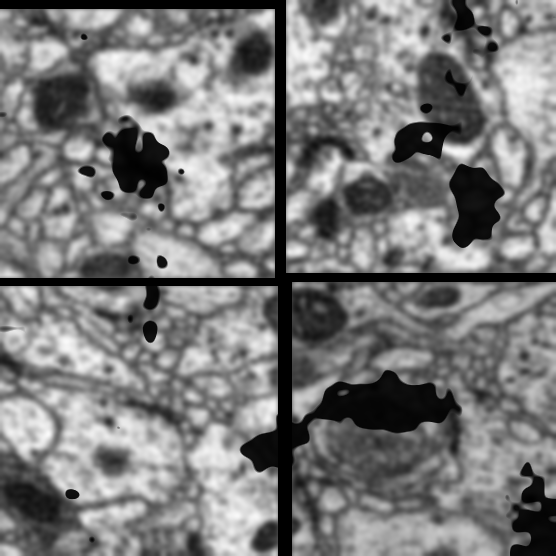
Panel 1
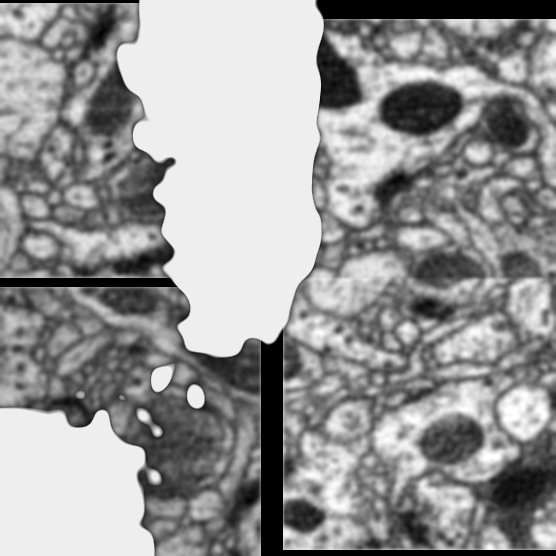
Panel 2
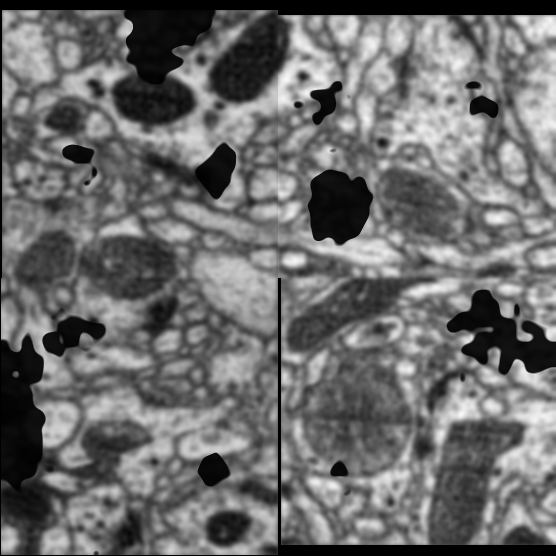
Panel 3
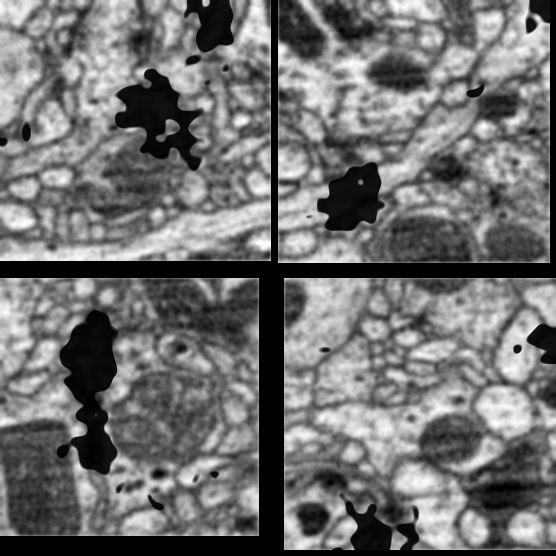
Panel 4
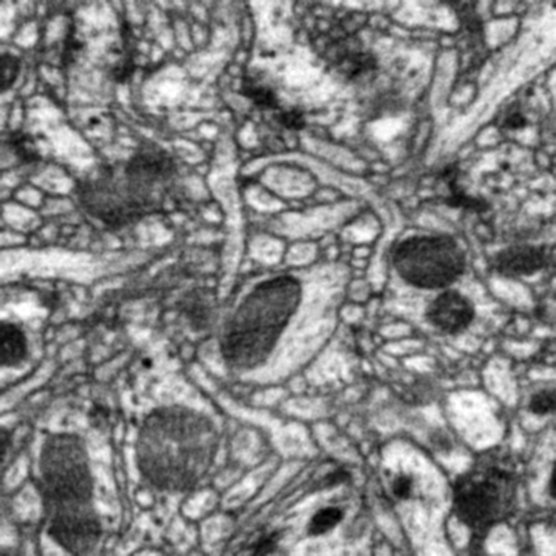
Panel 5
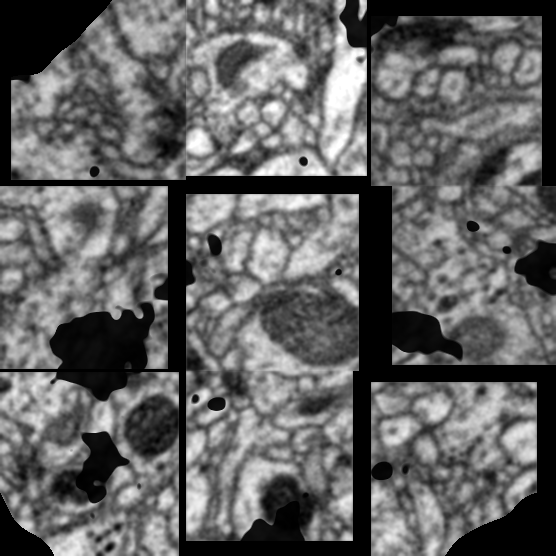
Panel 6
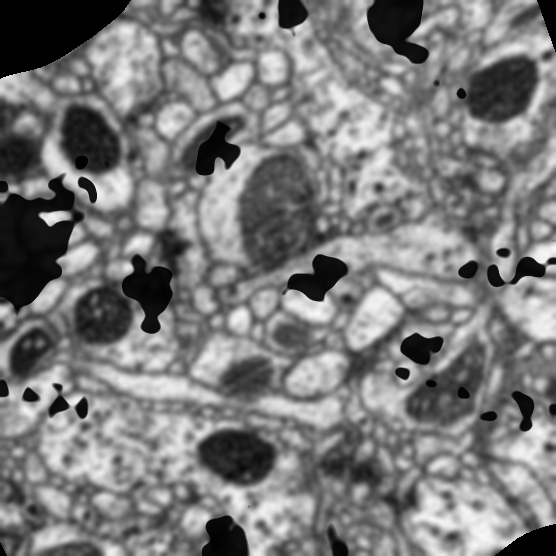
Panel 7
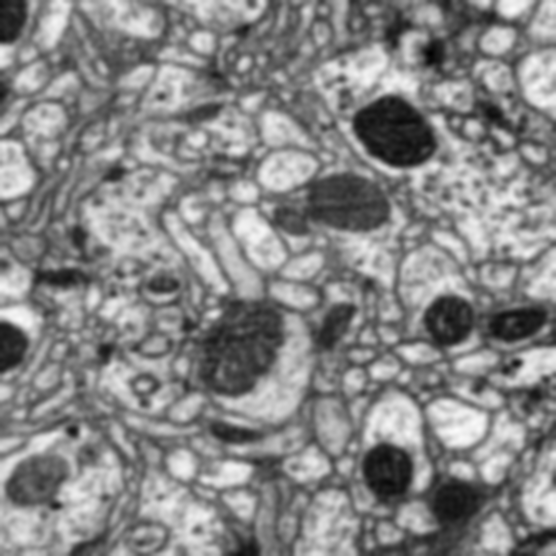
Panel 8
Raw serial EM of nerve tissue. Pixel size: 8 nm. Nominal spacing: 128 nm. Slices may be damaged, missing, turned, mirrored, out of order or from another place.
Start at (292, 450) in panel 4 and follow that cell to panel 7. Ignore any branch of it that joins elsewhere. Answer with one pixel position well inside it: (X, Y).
(231, 81)

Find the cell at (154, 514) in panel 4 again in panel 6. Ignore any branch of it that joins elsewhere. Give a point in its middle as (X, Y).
(524, 442)

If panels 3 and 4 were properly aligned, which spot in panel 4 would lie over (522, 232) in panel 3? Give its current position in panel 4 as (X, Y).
(46, 193)

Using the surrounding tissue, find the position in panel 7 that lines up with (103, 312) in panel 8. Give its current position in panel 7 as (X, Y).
(422, 173)

